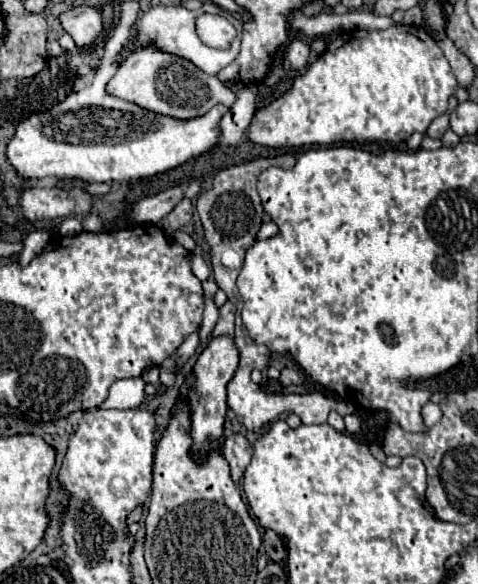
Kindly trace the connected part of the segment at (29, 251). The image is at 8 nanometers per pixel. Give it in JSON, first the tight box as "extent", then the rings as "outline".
{"extent":[18,229,50,266],"outline":[[[46,229],[28,233],[24,237],[24,247],[18,257],[19,264],[21,264],[21,266],[27,266],[35,256],[44,250],[45,246],[47,246],[50,241],[50,232]]]}

